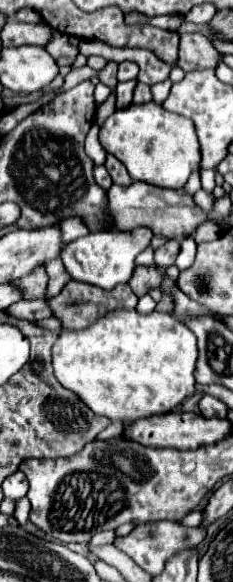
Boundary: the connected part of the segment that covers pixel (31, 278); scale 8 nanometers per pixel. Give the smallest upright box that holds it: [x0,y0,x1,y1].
[16,267,48,299]

